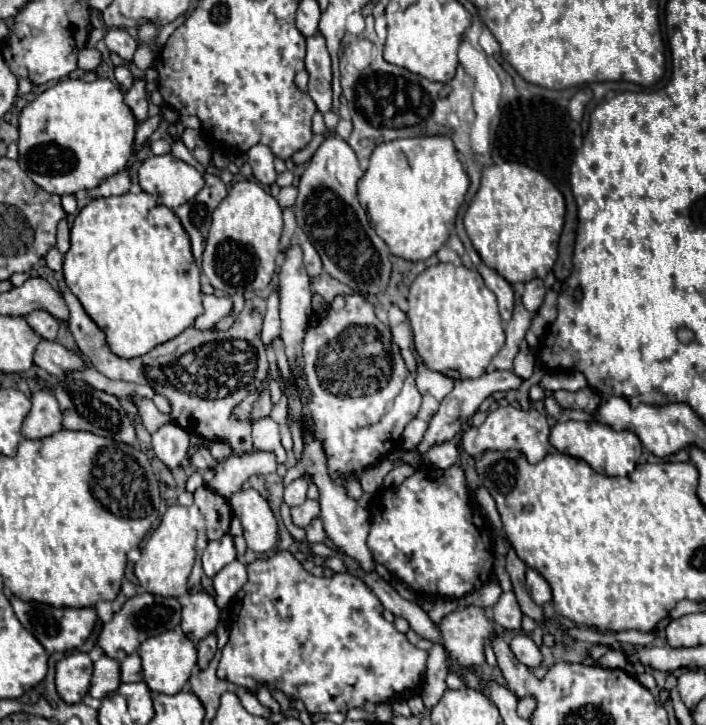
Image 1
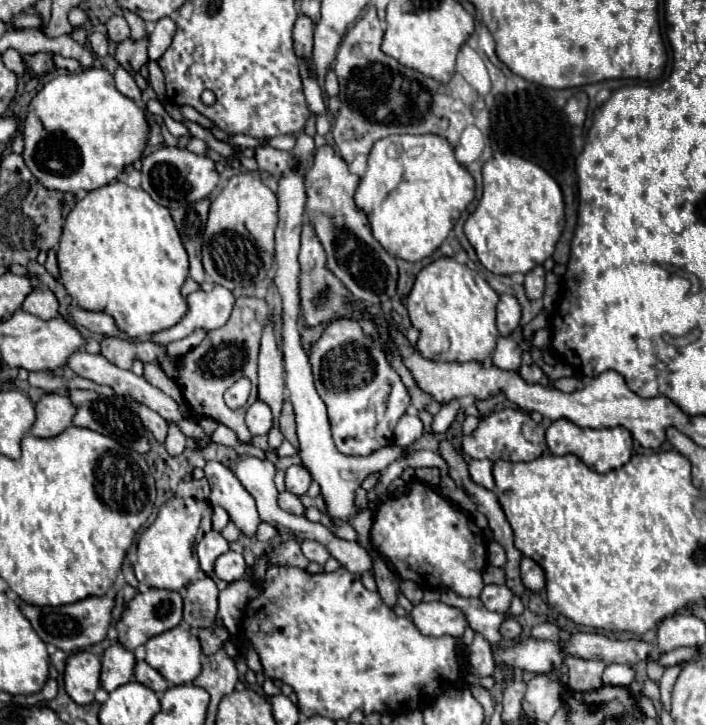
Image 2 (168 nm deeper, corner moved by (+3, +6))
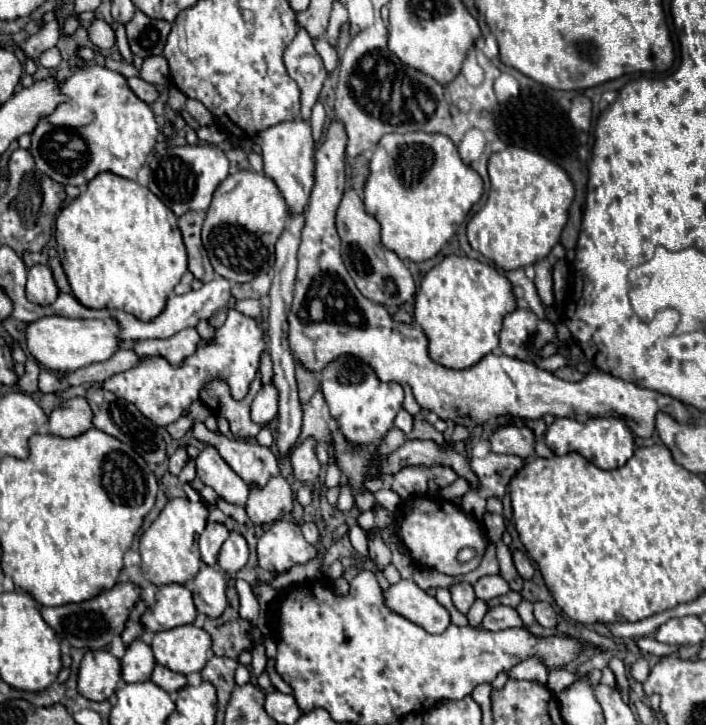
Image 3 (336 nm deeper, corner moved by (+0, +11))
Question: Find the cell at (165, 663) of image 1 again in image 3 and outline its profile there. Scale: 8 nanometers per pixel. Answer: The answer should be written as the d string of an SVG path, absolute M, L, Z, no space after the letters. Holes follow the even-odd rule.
M192 624L154 634L152 652L158 664L178 674L200 672L210 654L210 634Z

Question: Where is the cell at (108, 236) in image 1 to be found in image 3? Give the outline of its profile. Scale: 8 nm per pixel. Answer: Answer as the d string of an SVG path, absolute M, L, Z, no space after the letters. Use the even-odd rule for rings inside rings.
M112 172L98 174L78 198L62 208L56 220L56 242L62 268L80 304L86 308L118 308L142 322L150 322L164 312L168 294L188 270L186 246L174 212L146 186L114 176Z

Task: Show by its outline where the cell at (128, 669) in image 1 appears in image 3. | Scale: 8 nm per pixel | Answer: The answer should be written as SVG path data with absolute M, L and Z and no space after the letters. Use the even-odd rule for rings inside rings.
M160 664L154 666L150 680L152 680L156 686L160 686L162 690L166 690L168 694L174 694L174 692L178 692L182 686L186 686L186 676L176 674L176 672L168 670L166 666L160 666Z

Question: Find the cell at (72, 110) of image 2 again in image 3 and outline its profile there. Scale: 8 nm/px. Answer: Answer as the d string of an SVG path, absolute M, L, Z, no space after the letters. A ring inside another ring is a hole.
M84 66L76 70L70 78L66 78L60 84L60 92L68 98L66 102L58 104L58 108L38 122L38 126L32 132L32 146L30 154L34 156L36 168L42 170L46 176L60 184L72 184L72 186L84 186L88 184L96 174L100 172L112 172L116 176L134 180L136 172L144 164L146 156L156 144L156 138L160 134L158 122L154 112L146 102L142 102L126 84L126 78L108 66Z

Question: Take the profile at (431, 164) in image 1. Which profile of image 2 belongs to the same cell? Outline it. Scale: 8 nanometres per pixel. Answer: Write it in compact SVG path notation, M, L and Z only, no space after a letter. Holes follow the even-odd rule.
M395 135L383 137L373 145L367 173L355 193L355 203L369 217L373 237L387 253L405 261L421 261L447 239L473 197L475 181L457 163L453 147L445 137Z

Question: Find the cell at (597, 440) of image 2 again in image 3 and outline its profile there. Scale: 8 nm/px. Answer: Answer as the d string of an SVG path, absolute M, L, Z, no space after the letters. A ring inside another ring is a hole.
M556 418L546 430L546 444L558 456L578 452L602 470L614 470L628 462L634 452L634 434L622 418L594 418L588 422L576 422L570 418Z

